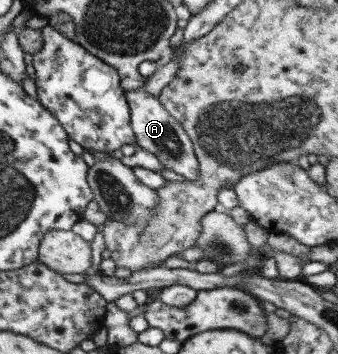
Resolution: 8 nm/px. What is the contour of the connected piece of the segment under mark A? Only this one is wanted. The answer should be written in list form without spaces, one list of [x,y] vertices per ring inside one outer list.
[[[142,86],[137,90],[125,90],[124,97],[129,107],[135,146],[153,154],[164,168],[183,176],[184,180],[197,180],[198,160],[192,142],[182,126],[159,104],[156,97],[145,92]]]

